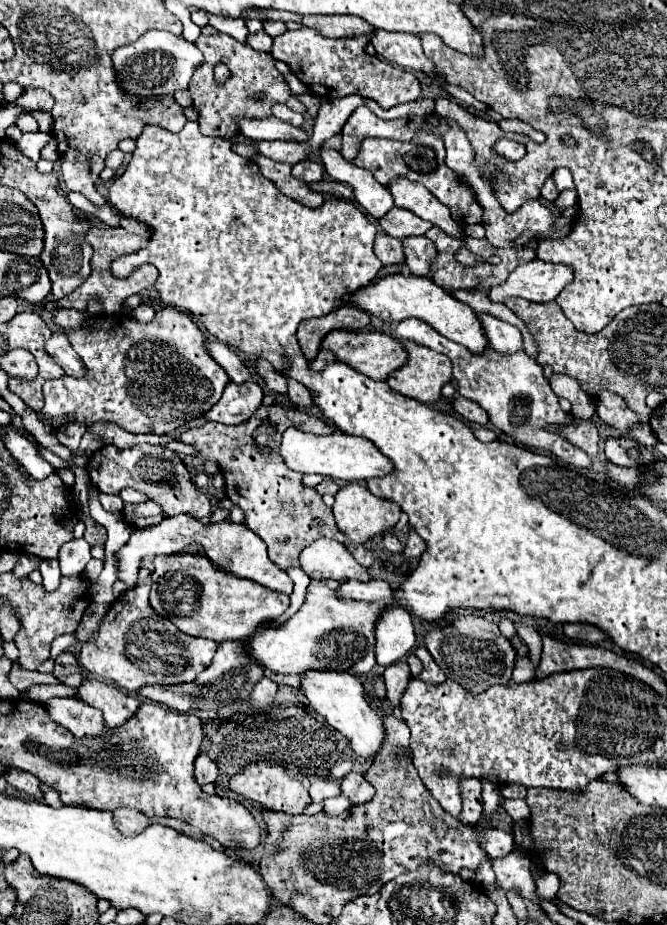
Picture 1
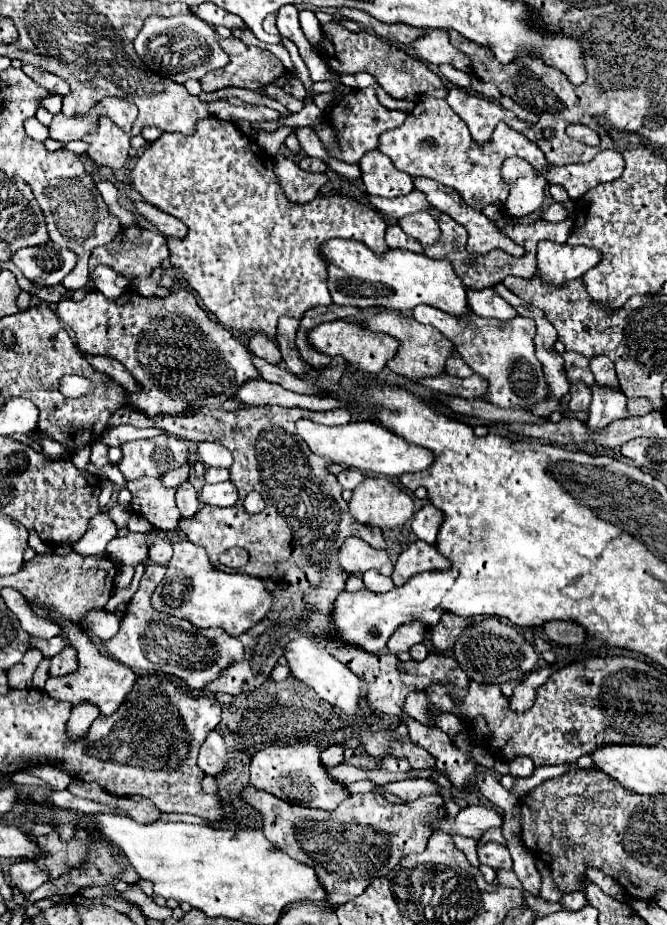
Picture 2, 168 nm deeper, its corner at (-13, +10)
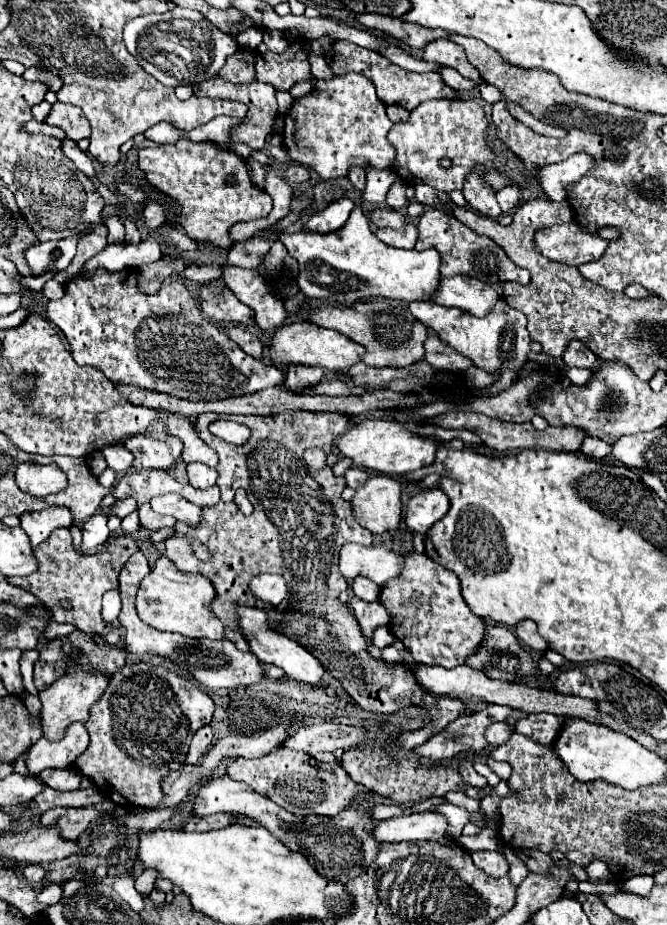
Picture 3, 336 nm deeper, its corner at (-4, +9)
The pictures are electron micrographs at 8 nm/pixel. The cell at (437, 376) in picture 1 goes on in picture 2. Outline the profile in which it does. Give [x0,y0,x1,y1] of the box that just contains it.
[363,310,453,382]

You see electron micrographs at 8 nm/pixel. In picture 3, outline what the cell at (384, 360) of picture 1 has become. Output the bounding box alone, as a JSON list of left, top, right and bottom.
[270,321,362,371]

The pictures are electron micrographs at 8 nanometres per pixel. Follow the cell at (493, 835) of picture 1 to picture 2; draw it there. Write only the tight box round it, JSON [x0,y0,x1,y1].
[435,806,503,842]

